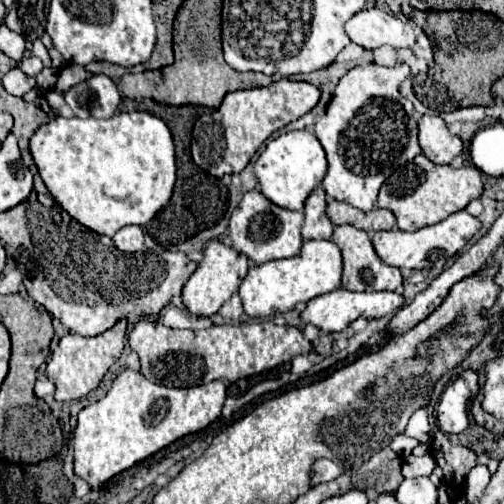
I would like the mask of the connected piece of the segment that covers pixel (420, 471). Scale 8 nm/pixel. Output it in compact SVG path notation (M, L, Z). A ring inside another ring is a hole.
M409 455L405 461L403 461L403 477L429 477L431 471L435 469L435 459L433 455L423 455L423 457L415 457L415 455Z

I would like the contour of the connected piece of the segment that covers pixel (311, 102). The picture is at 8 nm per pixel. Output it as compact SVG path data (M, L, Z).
M281 79L269 87L233 91L225 95L219 109L197 119L191 139L191 157L213 177L223 177L225 173L241 173L273 131L309 113L319 103L319 97L321 93L315 85L289 79Z

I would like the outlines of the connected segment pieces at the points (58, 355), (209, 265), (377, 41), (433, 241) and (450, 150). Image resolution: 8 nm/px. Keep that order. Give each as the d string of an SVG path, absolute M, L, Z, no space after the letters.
M125 319L117 321L111 329L107 329L105 333L101 333L97 337L81 337L77 333L69 333L69 335L61 337L61 341L59 341L57 349L51 353L51 359L45 369L47 377L57 387L55 399L73 401L73 399L81 399L81 397L89 395L93 389L97 389L101 379L109 371L109 367L123 353L125 341L127 341L127 321Z
M213 239L207 245L207 249L203 251L203 261L199 263L197 271L189 277L189 281L183 287L183 303L185 303L185 307L195 315L203 315L203 317L215 315L221 309L221 305L233 293L237 293L241 281L247 275L247 269L249 269L249 259L243 253L235 251L233 247L223 245L219 239Z
M379 7L355 13L345 23L345 31L353 43L365 49L375 49L381 45L401 49L415 43L415 33L411 25Z
M463 209L463 211L457 211L457 213L449 215L447 219L439 221L439 223L435 223L435 225L417 229L413 233L401 231L397 227L389 229L389 231L377 231L371 241L373 241L373 247L375 247L377 255L387 265L393 265L393 267L399 267L399 269L403 269L403 267L407 267L407 269L439 267L441 269L449 259L453 259L457 255L457 251L461 251L467 245L467 241L479 229L481 229L481 221Z
M431 115L419 119L419 143L423 153L437 165L449 165L463 149L463 141L449 133L445 121Z

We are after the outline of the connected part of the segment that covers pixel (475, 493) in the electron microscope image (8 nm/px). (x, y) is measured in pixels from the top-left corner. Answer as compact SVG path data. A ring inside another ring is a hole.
M477 465L477 467L473 467L471 473L469 473L467 479L465 479L463 497L465 497L469 503L477 501L477 499L481 497L483 489L485 489L487 483L489 483L489 477L491 477L491 473L489 473L487 465Z

